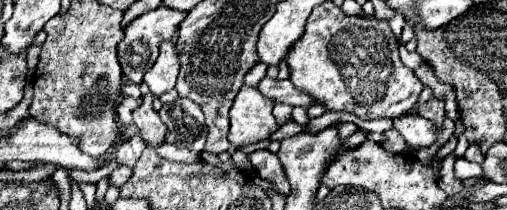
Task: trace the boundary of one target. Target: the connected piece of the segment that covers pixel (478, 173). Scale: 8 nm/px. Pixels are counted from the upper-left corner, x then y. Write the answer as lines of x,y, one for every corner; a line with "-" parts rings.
457,158
454,164
454,171
457,178
461,181
470,178
479,178
483,177
483,170
478,164
478,168
472,168
473,165
471,162
467,161
465,158

